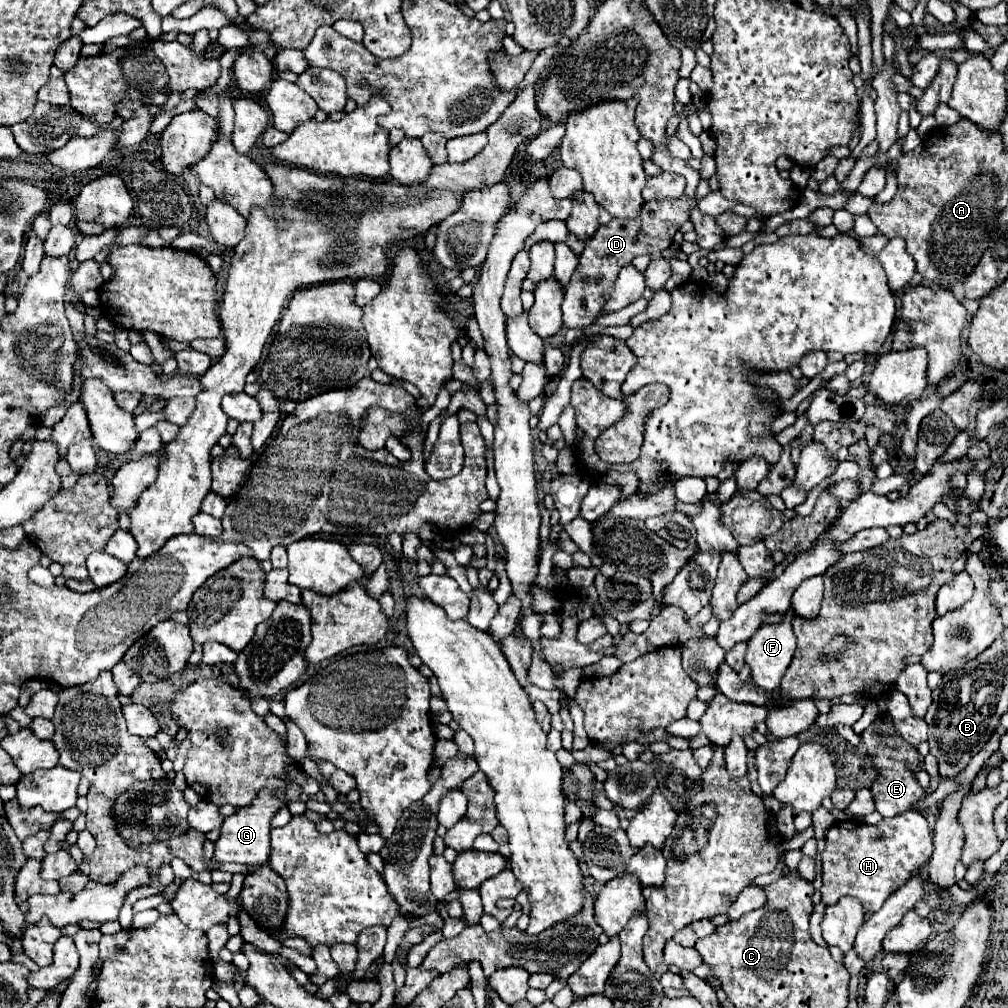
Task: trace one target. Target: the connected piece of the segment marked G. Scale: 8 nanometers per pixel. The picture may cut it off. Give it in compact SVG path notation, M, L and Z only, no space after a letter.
M261 794L261 798L257 798L257 802L253 806L247 808L239 808L237 814L225 818L223 826L221 826L221 836L215 842L215 860L235 860L239 864L255 864L255 866L263 866L269 862L269 854L271 854L271 844L269 844L269 822L275 816L275 812L281 806L277 806L277 798L273 798L273 794Z

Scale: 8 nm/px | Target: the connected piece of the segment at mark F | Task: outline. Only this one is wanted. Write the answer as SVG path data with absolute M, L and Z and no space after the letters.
M789 608L787 612L781 614L779 622L763 624L747 642L745 662L751 666L751 678L761 690L773 692L775 688L779 688L781 676L785 674L787 666L793 660L793 654L795 654L795 634L793 634L793 624L791 624L793 618L795 618L795 612L793 608Z

